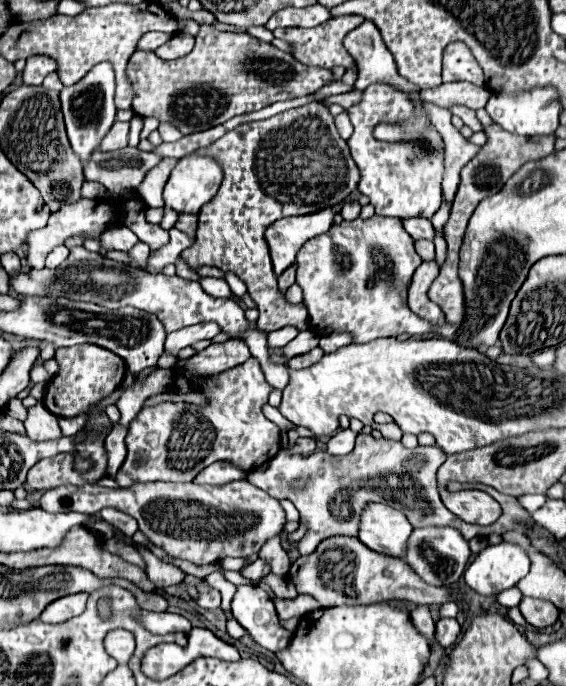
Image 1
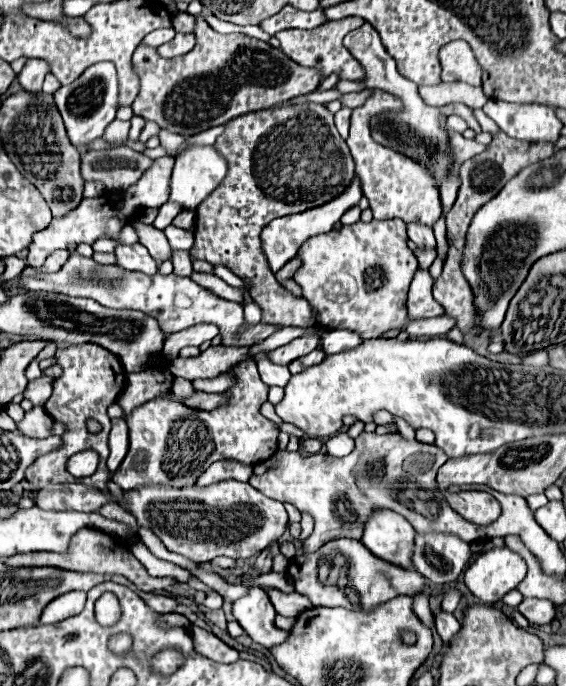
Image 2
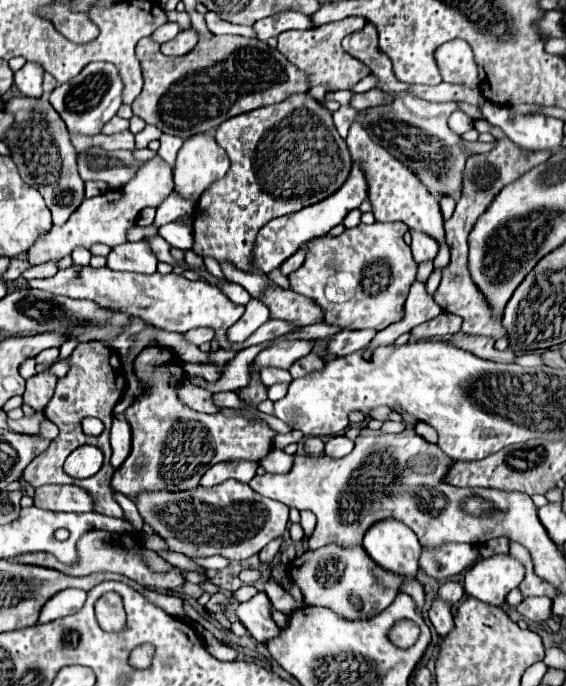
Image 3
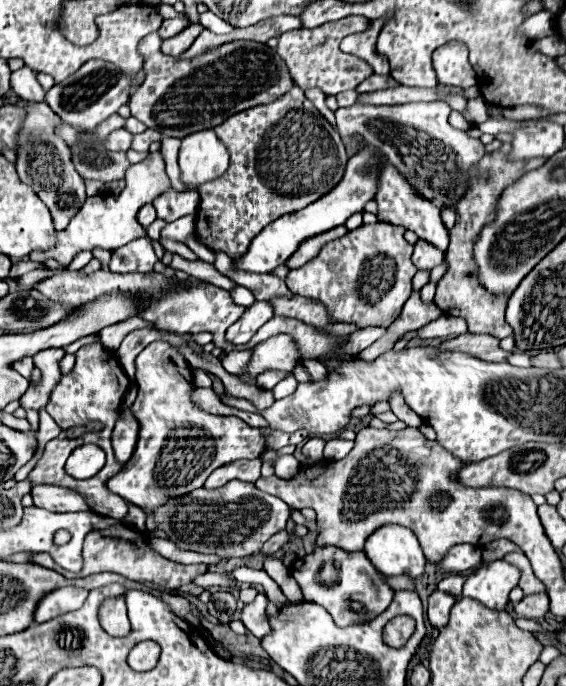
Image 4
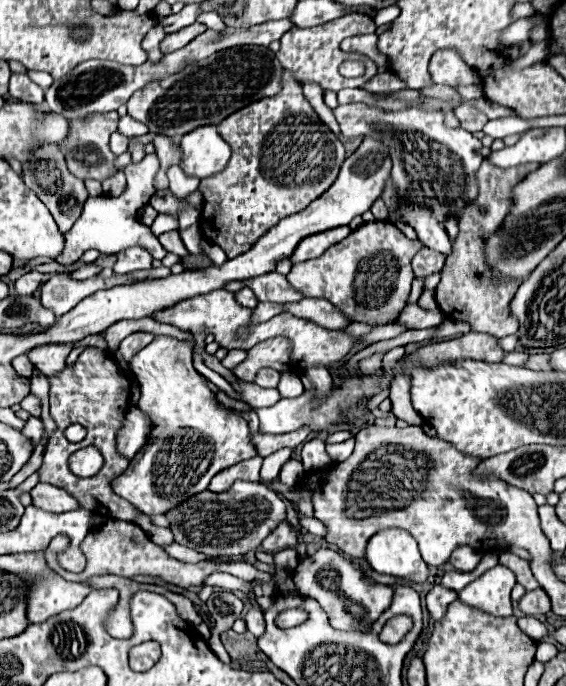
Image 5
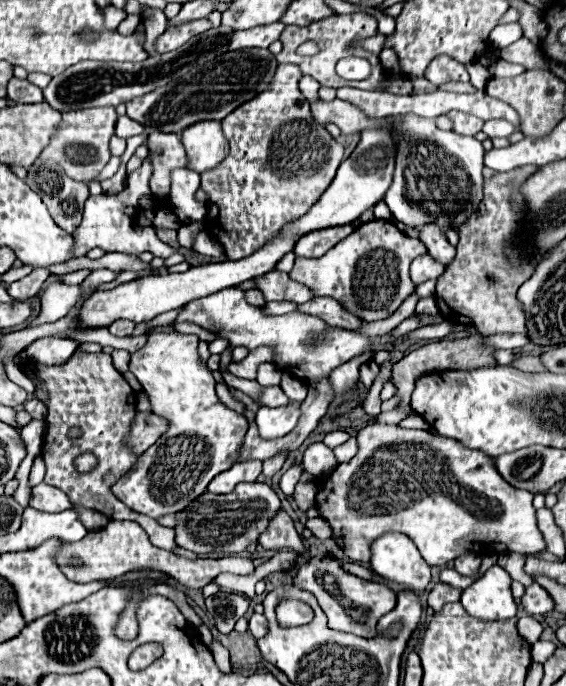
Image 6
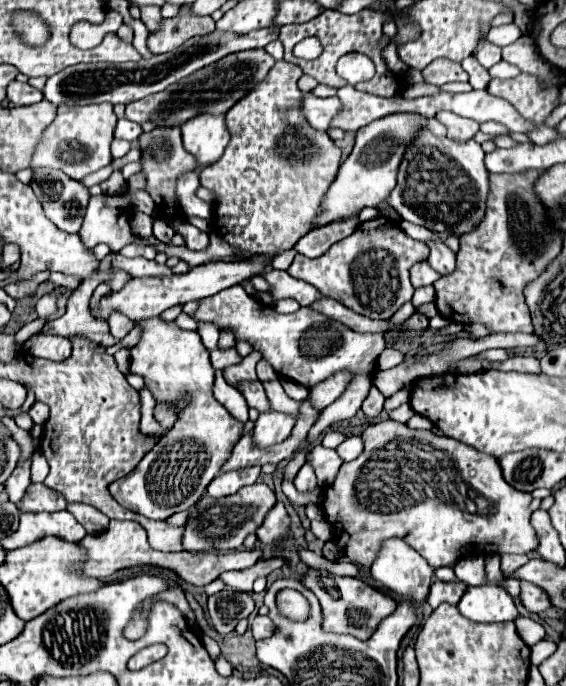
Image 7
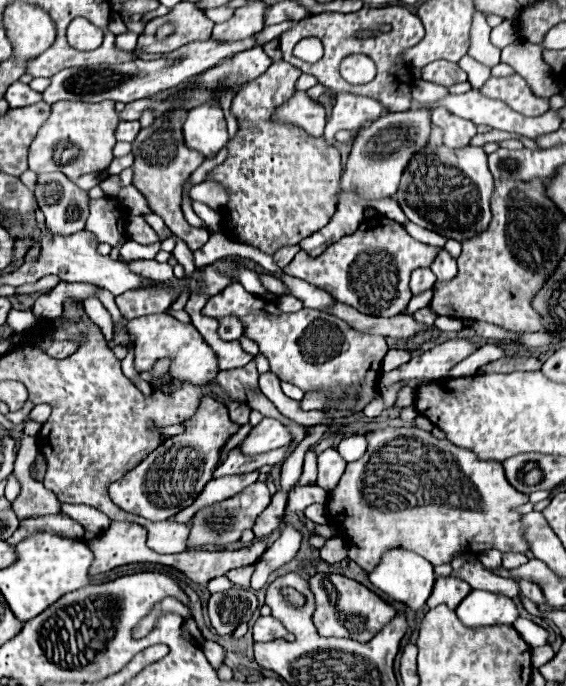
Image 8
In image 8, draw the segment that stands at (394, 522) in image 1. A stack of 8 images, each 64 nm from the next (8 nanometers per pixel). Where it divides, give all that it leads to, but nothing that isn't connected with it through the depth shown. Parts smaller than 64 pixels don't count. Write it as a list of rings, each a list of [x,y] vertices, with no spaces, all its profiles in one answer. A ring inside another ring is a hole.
[[[392,548],[392,550],[384,552],[380,564],[368,574],[368,578],[374,586],[384,590],[390,598],[394,598],[398,602],[404,602],[412,610],[420,610],[426,604],[426,600],[432,592],[432,584],[436,580],[432,568],[434,566],[428,560],[424,560],[422,556],[416,556],[414,552],[404,550],[404,548]]]

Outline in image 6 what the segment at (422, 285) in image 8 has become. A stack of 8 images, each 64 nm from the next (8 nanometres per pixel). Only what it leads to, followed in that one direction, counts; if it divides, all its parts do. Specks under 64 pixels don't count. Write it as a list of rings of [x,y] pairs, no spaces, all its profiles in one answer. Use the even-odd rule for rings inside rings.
[[[422,254],[422,256],[414,258],[412,266],[410,266],[410,276],[412,276],[412,282],[416,286],[426,282],[426,280],[438,278],[442,272],[444,272],[444,264],[436,262],[430,254]]]

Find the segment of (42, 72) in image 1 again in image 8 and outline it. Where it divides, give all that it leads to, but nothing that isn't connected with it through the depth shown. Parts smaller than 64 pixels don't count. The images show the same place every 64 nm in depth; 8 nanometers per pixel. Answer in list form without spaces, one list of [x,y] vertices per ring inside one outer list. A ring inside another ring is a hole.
[[[14,82],[6,96],[4,96],[10,104],[10,108],[24,108],[24,106],[30,106],[30,104],[36,104],[42,100],[42,94],[40,92],[34,92],[28,84],[22,84],[22,82]]]

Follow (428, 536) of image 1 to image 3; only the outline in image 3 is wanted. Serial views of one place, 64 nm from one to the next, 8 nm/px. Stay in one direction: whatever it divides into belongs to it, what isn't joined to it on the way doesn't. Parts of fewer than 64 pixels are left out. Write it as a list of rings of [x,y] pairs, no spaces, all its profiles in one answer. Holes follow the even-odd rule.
[[[448,542],[436,548],[422,546],[420,550],[420,570],[436,580],[460,574],[466,568],[470,568],[476,560],[478,560],[478,548],[464,542],[462,544]]]

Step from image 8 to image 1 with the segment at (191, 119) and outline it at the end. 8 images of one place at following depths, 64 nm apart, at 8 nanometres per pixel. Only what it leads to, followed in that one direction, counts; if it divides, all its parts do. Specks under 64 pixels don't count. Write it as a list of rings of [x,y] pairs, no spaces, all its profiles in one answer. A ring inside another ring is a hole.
[[[190,154],[180,158],[164,188],[166,206],[178,214],[198,214],[220,186],[222,168],[208,156]]]

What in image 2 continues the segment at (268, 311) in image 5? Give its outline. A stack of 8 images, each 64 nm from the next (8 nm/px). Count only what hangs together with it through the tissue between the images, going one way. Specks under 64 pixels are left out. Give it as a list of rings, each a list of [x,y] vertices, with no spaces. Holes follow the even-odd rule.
[[[246,304],[244,306],[244,312],[246,312],[246,324],[258,324],[260,322],[260,318],[262,318],[262,310],[260,310],[260,306],[258,304]]]

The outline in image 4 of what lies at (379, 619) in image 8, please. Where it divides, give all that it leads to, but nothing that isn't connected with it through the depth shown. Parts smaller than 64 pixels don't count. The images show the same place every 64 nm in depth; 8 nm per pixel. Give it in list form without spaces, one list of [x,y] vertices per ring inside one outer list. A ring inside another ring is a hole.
[[[322,546],[312,554],[298,558],[292,566],[292,576],[302,588],[304,600],[324,606],[338,626],[370,622],[382,614],[394,598],[394,590],[386,584],[386,578],[372,568],[372,562],[364,552],[346,552],[334,546]]]

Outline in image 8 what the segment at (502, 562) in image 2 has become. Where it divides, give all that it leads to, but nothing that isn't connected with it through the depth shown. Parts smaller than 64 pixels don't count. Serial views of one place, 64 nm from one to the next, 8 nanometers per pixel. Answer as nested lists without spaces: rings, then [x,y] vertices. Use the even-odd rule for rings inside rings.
[[[488,550],[488,552],[484,552],[484,554],[480,556],[480,560],[482,560],[482,564],[484,564],[488,570],[494,570],[494,568],[498,568],[498,566],[502,564],[502,552],[500,552],[500,550]],[[472,590],[456,608],[458,618],[472,626],[498,626],[512,624],[518,618],[516,604],[508,596],[484,590]]]

